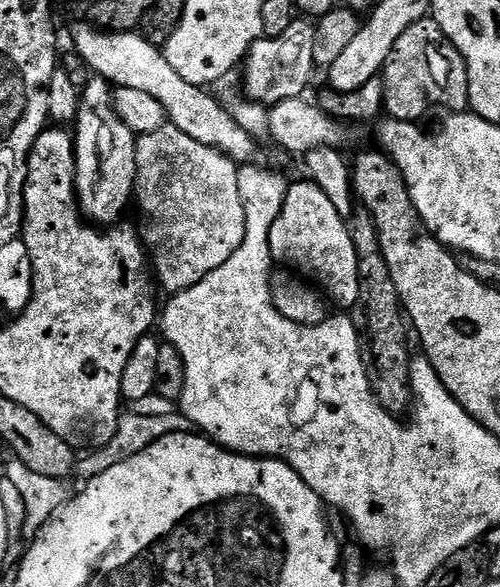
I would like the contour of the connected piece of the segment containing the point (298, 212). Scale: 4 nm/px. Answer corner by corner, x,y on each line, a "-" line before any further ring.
312,181
305,183
292,182
287,189
287,196
281,205
281,213
277,213
277,221
273,221
273,229
269,233
271,258
276,264
287,269
294,269
300,276
306,277
332,304
339,307
354,308
359,292
359,274
357,273
357,249
353,245
353,237
349,237
348,220
337,213
336,206
329,197

